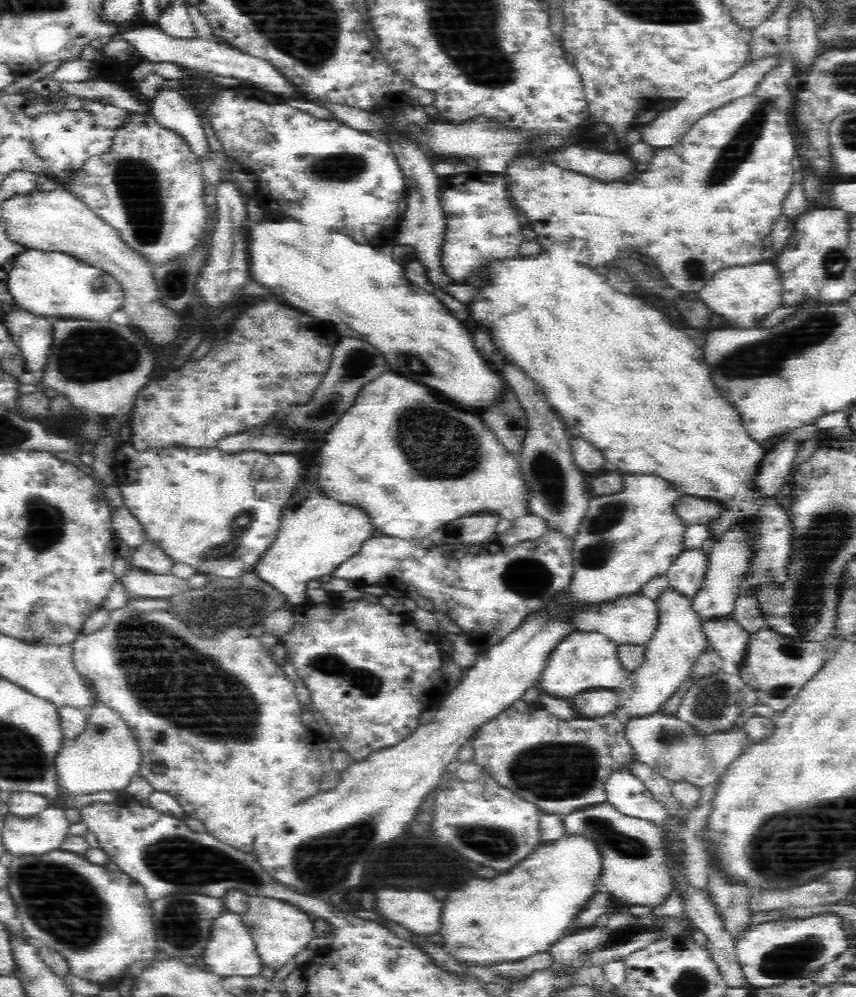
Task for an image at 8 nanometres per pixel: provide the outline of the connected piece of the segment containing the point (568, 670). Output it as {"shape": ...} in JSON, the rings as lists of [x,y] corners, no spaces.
{"shape":[[[583,630],[568,636],[563,644],[552,654],[543,679],[540,680],[541,692],[554,694],[560,698],[570,698],[576,692],[589,689],[613,689],[620,686],[631,673],[619,659],[620,645],[606,633],[595,630]]]}

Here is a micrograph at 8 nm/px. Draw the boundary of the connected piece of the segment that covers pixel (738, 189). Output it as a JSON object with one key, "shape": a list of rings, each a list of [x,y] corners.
{"shape":[[[791,58],[785,59],[780,68],[770,72],[766,80],[750,96],[738,98],[729,103],[716,108],[712,112],[696,120],[692,128],[688,129],[686,134],[673,147],[663,147],[657,149],[656,156],[648,163],[648,169],[641,171],[636,175],[636,180],[618,179],[616,182],[600,182],[600,180],[574,172],[574,170],[562,168],[558,164],[551,162],[550,159],[538,158],[538,156],[520,157],[514,160],[506,169],[502,176],[503,187],[507,192],[507,199],[511,206],[518,212],[521,219],[529,223],[532,232],[536,234],[536,241],[540,245],[541,252],[546,253],[553,259],[560,261],[569,261],[583,264],[590,268],[600,265],[609,265],[618,258],[628,256],[632,252],[636,254],[646,254],[656,259],[656,266],[662,272],[666,282],[682,292],[695,293],[701,290],[701,286],[712,280],[712,275],[716,272],[728,270],[728,268],[750,266],[756,263],[762,263],[764,259],[764,248],[767,245],[767,239],[770,234],[774,221],[783,213],[782,201],[786,191],[794,187],[792,182],[791,160],[796,156],[796,145],[793,139],[792,117],[795,108],[794,92],[786,86],[790,76],[794,76],[793,63]]]}

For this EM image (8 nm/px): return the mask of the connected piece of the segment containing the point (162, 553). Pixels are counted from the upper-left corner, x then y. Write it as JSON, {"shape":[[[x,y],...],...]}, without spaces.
{"shape":[[[148,538],[142,546],[137,548],[132,560],[127,562],[131,569],[142,569],[160,574],[170,573],[175,563],[160,543]]]}

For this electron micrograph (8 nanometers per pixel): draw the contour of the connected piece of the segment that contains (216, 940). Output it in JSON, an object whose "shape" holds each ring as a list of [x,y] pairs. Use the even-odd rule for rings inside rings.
{"shape":[[[228,912],[214,922],[212,938],[206,944],[202,960],[202,966],[221,974],[222,977],[261,978],[264,976],[264,966],[266,966],[256,950],[254,936],[242,924],[240,916]]]}

